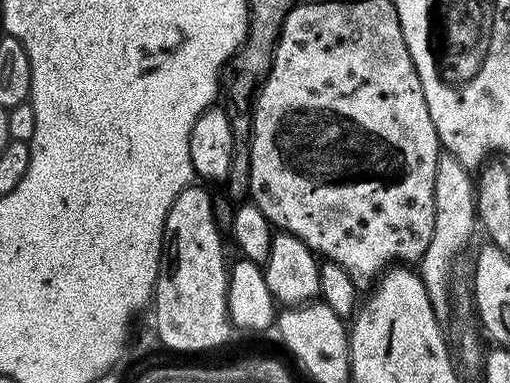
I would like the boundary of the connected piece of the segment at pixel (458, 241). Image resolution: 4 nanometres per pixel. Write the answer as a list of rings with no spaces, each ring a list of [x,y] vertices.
[[[441,155],[435,174],[435,228],[431,244],[418,263],[418,273],[424,282],[435,316],[441,322],[450,314],[450,288],[454,260],[467,246],[476,229],[475,189],[471,173],[455,157]]]

